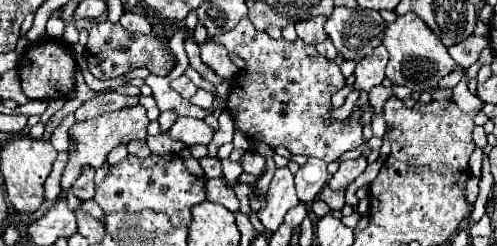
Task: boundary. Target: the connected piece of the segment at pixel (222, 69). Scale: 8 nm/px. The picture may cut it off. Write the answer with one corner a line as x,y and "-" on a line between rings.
210,38
204,44
200,44
200,58
222,78
230,80
238,72
238,68
228,58
228,50

